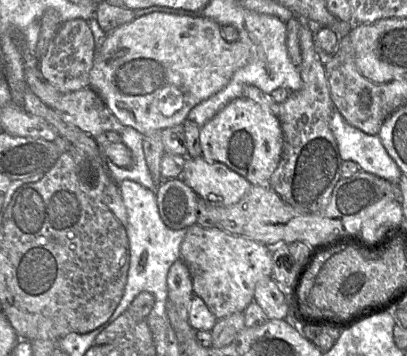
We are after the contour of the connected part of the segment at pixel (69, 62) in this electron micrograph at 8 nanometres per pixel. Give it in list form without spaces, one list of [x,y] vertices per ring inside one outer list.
[[[81,18],[67,20],[62,23],[46,52],[39,57],[40,72],[62,94],[90,87],[89,75],[95,50],[95,40],[88,21]]]

